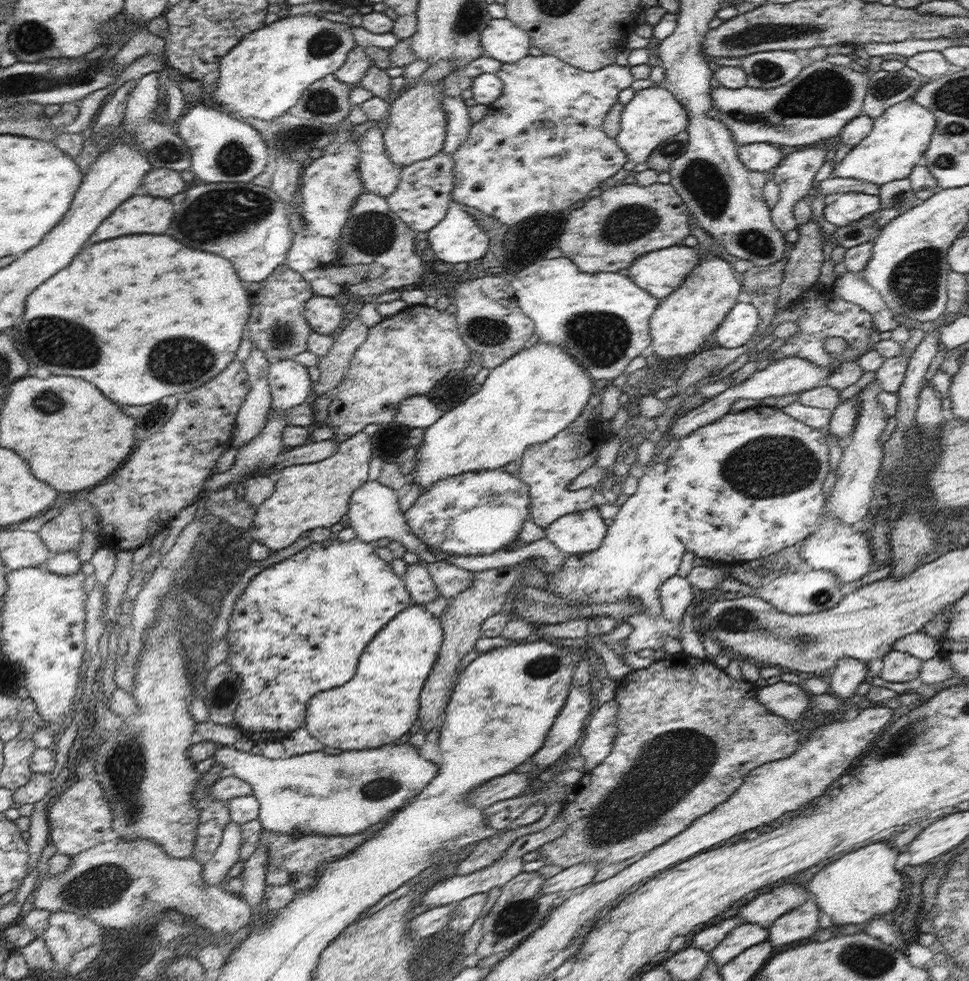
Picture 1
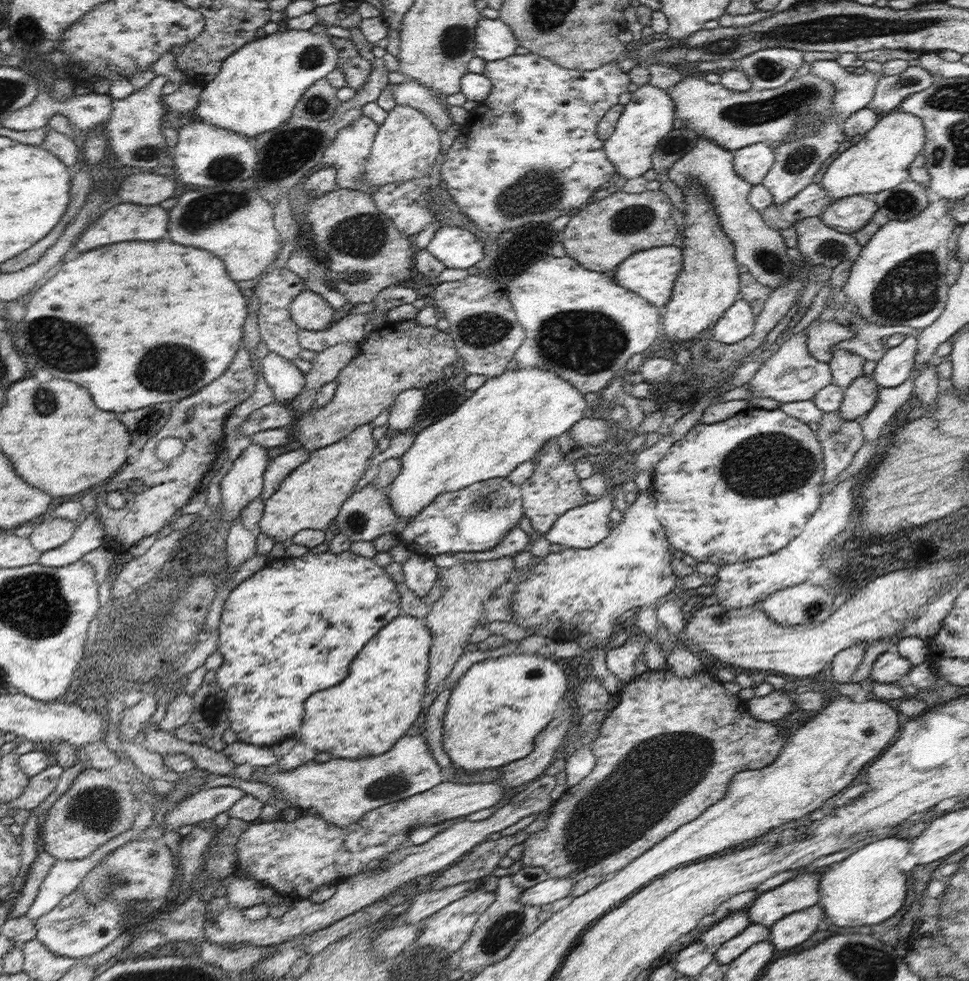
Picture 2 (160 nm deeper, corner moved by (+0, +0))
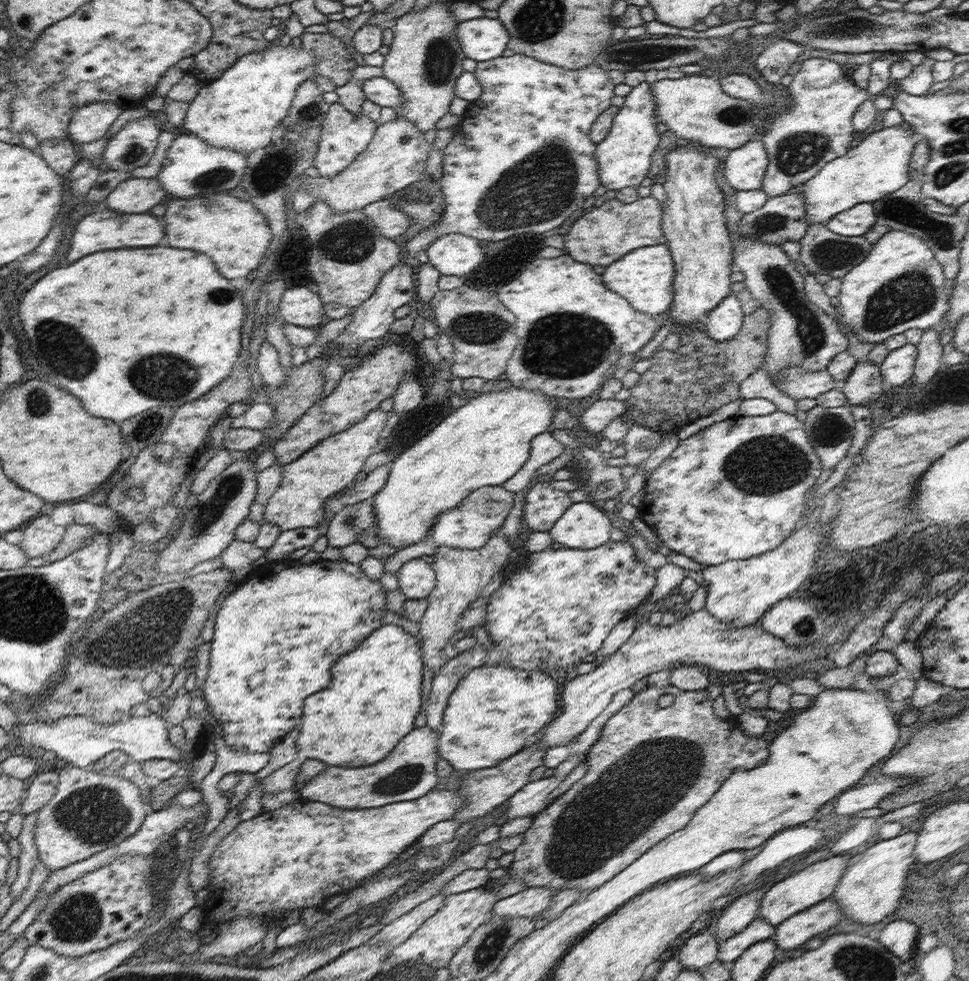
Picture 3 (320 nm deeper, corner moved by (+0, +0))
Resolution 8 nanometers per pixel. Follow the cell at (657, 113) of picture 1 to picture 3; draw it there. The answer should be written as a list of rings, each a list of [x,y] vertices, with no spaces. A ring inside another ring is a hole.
[[[644,80],[626,95],[624,104],[619,107],[619,111],[612,121],[610,132],[602,142],[597,144],[596,161],[598,161],[598,169],[600,169],[601,186],[606,187],[608,191],[620,191],[628,187],[638,187],[647,178],[652,154],[660,142],[660,133],[656,131],[657,124],[654,95],[651,85]]]

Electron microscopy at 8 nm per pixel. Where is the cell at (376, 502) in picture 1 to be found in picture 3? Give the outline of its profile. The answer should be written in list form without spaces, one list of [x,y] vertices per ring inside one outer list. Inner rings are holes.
[[[367,498],[356,504],[347,504],[334,514],[329,523],[327,537],[330,546],[341,548],[348,546],[368,527],[376,527],[376,517],[373,509],[374,499]]]

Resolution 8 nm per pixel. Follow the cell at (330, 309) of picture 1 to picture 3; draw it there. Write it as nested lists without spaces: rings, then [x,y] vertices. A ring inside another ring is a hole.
[[[308,284],[287,287],[279,304],[279,314],[286,323],[313,327],[320,324],[325,314],[322,298],[316,289]]]

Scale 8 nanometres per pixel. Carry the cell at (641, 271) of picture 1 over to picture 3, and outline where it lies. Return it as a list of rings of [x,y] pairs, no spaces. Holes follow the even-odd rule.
[[[667,243],[640,247],[622,256],[604,270],[602,278],[606,288],[618,292],[634,309],[646,315],[663,314],[671,308],[674,299],[673,280],[675,266]]]

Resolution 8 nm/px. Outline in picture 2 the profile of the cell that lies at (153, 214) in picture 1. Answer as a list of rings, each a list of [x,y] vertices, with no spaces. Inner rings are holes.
[[[115,202],[102,213],[102,216],[80,236],[78,240],[78,252],[88,252],[96,246],[106,246],[106,244],[116,244],[116,242],[126,242],[126,240],[158,240],[166,234],[168,226],[168,212],[159,206],[140,205],[133,202]]]

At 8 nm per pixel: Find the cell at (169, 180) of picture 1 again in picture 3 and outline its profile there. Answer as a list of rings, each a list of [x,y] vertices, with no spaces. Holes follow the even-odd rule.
[[[129,178],[120,182],[107,196],[108,207],[122,213],[148,213],[150,208],[166,200],[158,178]]]

